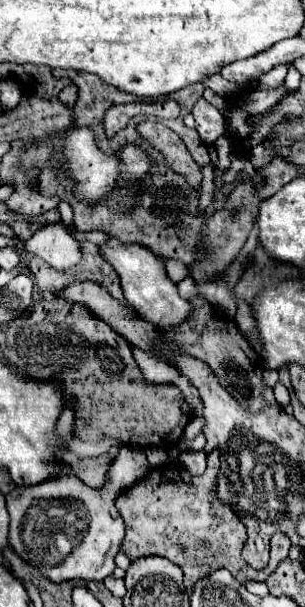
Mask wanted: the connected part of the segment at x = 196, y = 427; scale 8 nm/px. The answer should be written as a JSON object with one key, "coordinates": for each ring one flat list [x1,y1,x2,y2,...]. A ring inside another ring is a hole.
{"coordinates":[[196,416,184,430,184,440,194,440,204,428,204,416]]}

